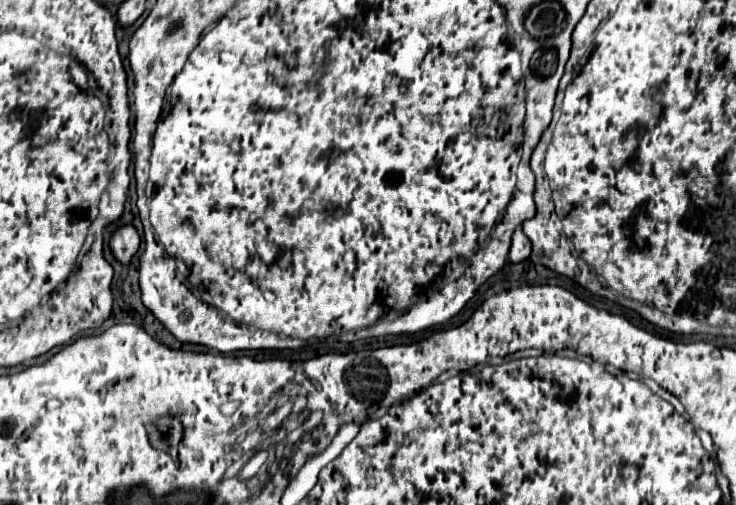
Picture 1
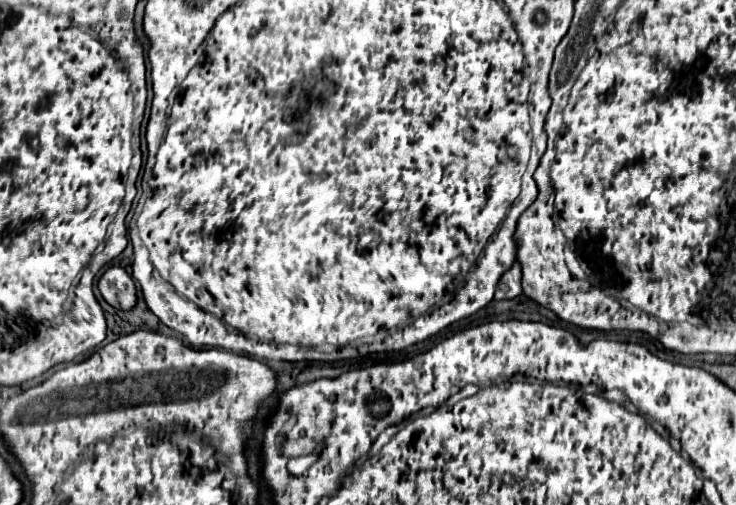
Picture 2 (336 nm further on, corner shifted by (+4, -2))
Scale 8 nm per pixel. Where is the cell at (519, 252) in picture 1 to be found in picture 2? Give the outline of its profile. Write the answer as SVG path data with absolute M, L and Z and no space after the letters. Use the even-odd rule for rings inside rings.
M514 264L508 272L502 274L500 282L498 282L498 288L496 288L496 300L512 300L516 296L522 294L522 286L520 286L520 266Z

